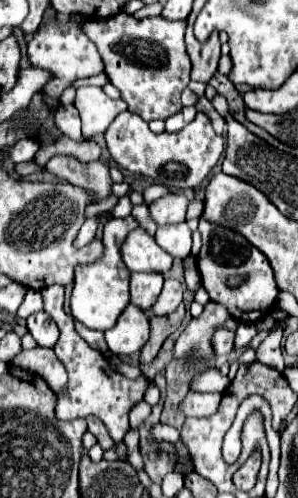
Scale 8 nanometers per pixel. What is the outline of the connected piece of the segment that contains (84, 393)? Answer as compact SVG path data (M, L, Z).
M51 285L47 289L41 291L43 295L43 309L45 313L49 313L53 317L53 321L57 323L61 335L59 335L59 341L55 343L53 351L57 353L59 361L65 365L67 373L69 373L69 387L65 391L65 395L59 397L57 401L57 415L59 419L75 419L75 417L87 417L87 415L95 415L99 417L111 439L115 443L123 441L125 433L129 431L129 411L139 403L143 401L143 395L149 387L149 381L145 375L137 377L137 379L125 379L123 375L111 371L109 367L103 369L103 365L107 363L107 359L91 349L75 331L75 325L73 325L73 317L67 315L63 311L63 287L59 285Z

